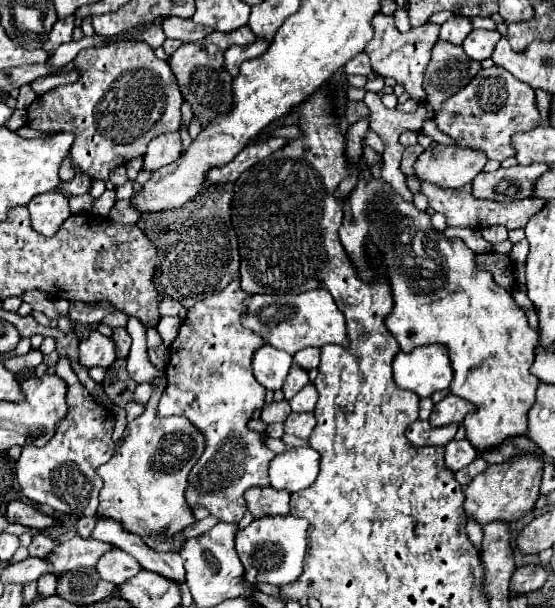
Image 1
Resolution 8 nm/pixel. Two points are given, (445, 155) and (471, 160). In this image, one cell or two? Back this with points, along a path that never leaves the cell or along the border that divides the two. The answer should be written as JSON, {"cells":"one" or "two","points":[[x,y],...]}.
{"cells":"one","points":[[459,166]]}

